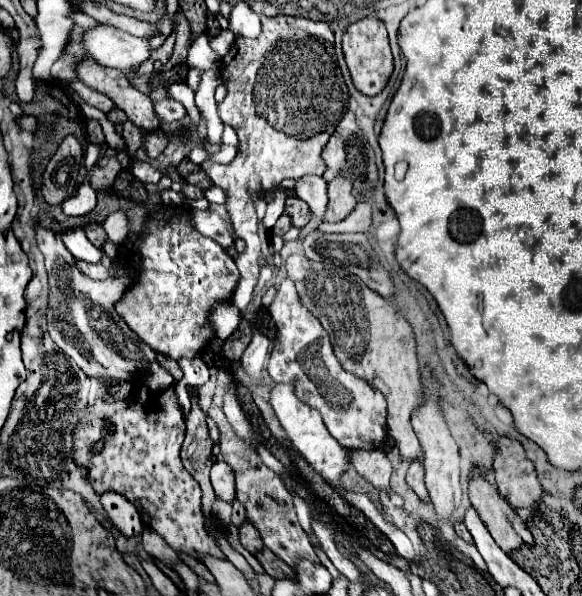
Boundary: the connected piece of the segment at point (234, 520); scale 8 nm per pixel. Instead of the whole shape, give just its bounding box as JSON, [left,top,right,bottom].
[231,499,246,528]

